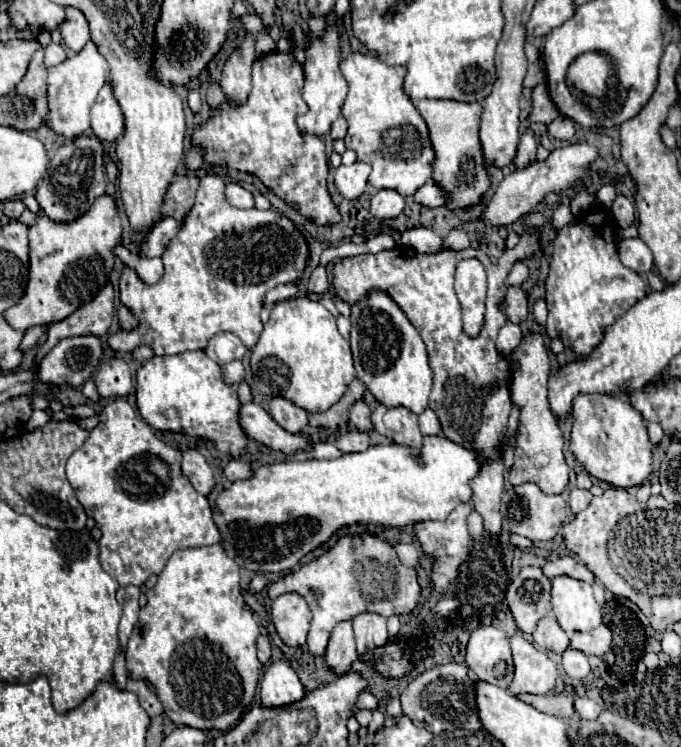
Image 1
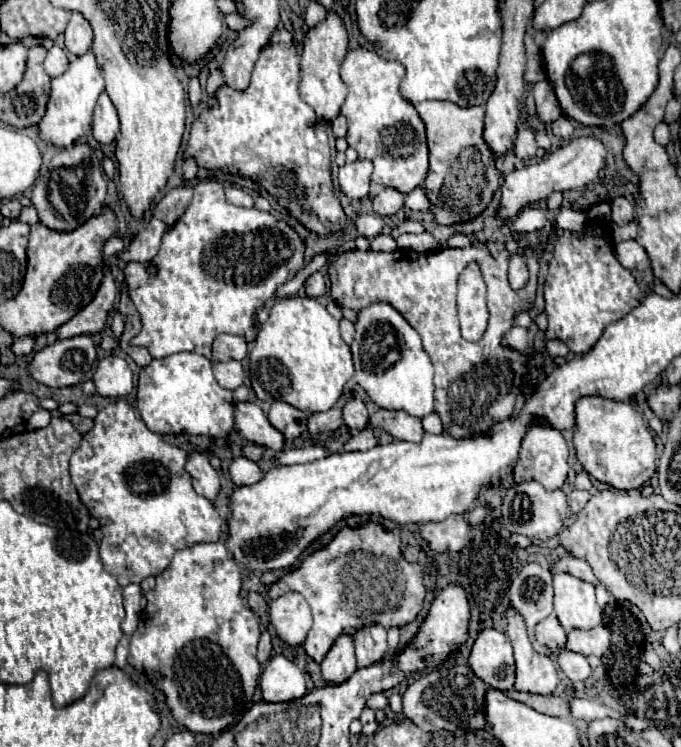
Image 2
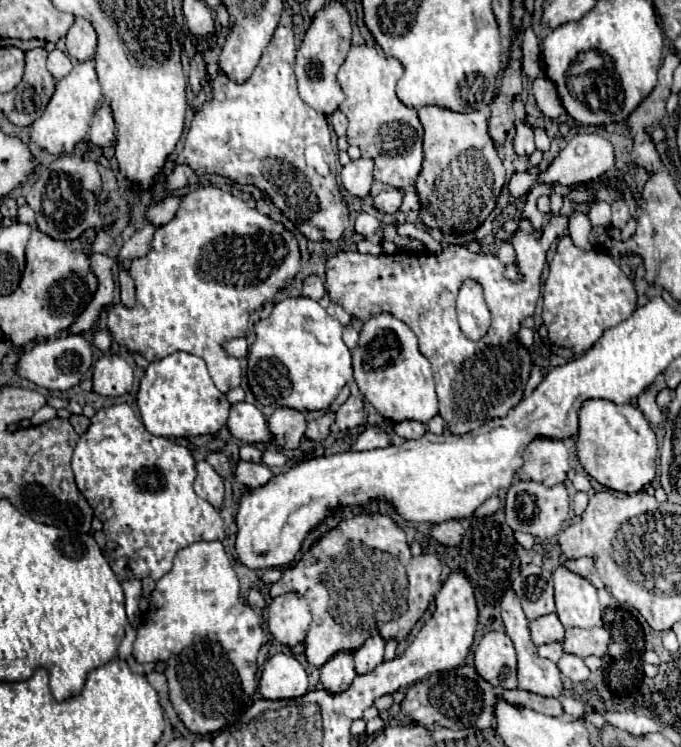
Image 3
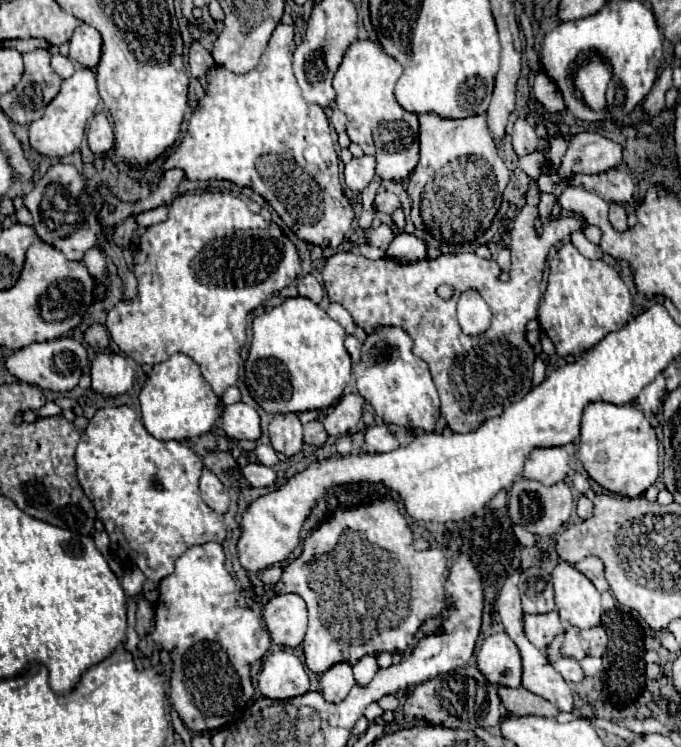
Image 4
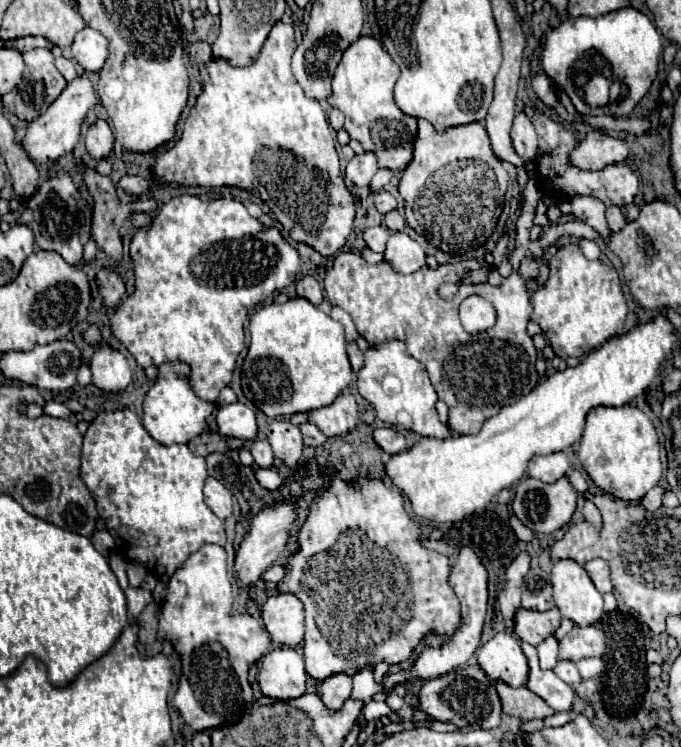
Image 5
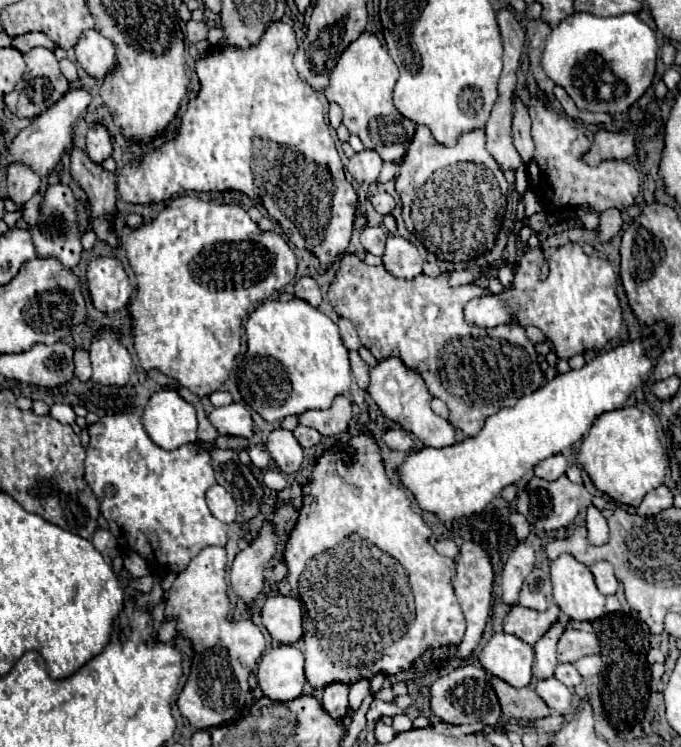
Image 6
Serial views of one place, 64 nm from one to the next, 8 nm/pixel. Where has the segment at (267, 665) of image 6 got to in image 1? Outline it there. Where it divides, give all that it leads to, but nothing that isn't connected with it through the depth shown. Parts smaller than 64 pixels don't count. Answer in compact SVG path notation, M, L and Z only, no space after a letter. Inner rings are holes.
M274 662L262 676L260 700L266 708L288 706L304 698L304 686L288 662Z

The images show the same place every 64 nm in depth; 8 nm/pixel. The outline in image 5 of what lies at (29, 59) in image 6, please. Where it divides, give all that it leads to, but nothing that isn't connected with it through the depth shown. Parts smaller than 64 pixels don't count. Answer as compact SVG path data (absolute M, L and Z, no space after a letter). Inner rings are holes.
M36 48L36 50L24 52L24 64L26 64L26 68L24 68L24 84L18 90L2 96L2 106L4 106L4 110L14 114L16 118L20 118L24 122L32 122L44 112L44 108L48 108L48 104L52 104L52 100L56 100L56 96L64 90L66 80L56 70L54 56L46 48Z

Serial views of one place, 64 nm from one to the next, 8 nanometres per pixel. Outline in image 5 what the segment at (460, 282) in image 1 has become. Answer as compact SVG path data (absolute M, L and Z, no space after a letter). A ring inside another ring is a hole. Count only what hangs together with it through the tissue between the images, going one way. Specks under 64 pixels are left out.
M468 296L460 304L460 322L468 334L478 334L492 328L496 322L496 312L488 300L480 296Z

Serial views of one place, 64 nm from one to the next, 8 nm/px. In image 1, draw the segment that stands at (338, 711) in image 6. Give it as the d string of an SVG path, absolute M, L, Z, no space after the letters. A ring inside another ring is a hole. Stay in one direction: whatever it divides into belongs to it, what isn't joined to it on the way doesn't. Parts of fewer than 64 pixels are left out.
M342 620L330 634L330 642L326 646L326 662L336 674L346 672L352 662L356 662L356 642L352 632L352 620Z

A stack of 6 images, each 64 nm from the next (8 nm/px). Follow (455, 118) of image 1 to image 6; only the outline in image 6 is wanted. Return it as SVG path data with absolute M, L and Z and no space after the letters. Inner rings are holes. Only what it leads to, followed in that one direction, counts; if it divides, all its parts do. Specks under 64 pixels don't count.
M418 126L414 140L400 164L400 176L396 178L396 192L402 198L402 214L410 232L438 258L450 262L468 262L494 246L496 234L502 226L506 210L508 184L498 162L486 152L484 130L470 130L462 134L456 146L448 148L434 140L428 126Z

